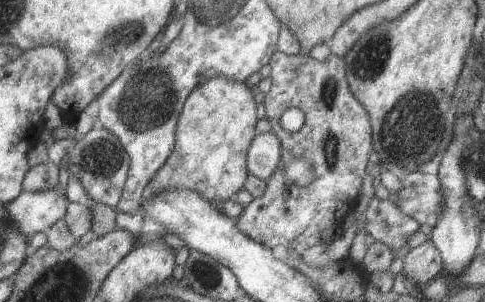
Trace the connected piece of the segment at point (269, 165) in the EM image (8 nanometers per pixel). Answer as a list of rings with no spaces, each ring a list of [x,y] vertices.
[[[272,132],[258,134],[250,144],[249,171],[260,180],[268,180],[281,163],[281,143]]]

